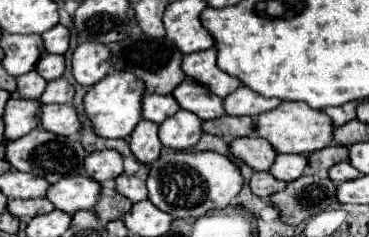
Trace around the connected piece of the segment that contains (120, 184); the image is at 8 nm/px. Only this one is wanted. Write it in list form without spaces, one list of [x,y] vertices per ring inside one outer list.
[[[141,166],[137,174],[129,176],[129,174],[121,174],[117,176],[117,192],[123,194],[125,198],[129,198],[131,202],[141,202],[147,200],[147,188],[145,188],[145,180],[149,176],[149,168]]]

